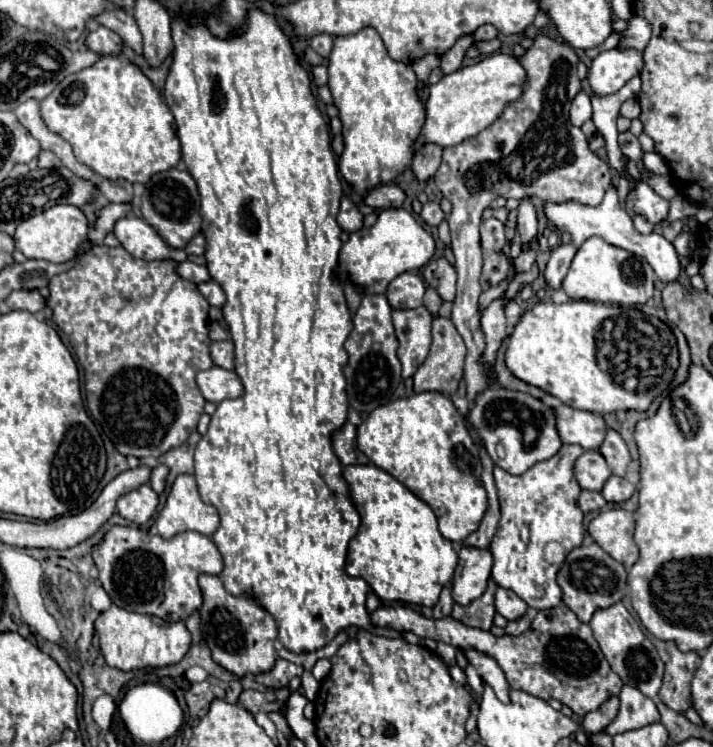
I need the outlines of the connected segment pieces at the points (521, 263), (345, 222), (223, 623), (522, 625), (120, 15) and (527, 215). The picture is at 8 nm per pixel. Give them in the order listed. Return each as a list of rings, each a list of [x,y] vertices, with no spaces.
[[[521,251],[519,257],[513,259],[513,269],[515,273],[525,273],[531,269],[533,263],[535,263],[535,251]]]
[[[347,197],[341,199],[341,209],[339,209],[339,215],[337,215],[337,223],[347,233],[359,231],[363,227],[363,215],[355,207],[355,203],[351,203]]]
[[[201,575],[199,587],[203,591],[203,605],[199,609],[201,631],[213,653],[213,661],[237,677],[243,677],[247,673],[259,675],[273,669],[277,659],[275,619],[255,599],[233,597],[231,593],[227,593],[221,579],[215,575]]]
[[[527,615],[521,617],[521,619],[509,621],[507,627],[505,627],[505,635],[521,635],[521,633],[525,633],[529,629],[529,625],[531,625],[531,621],[529,621]]]
[[[107,11],[107,13],[101,13],[97,19],[95,19],[99,25],[105,25],[109,29],[113,29],[115,33],[119,33],[119,37],[137,53],[141,55],[143,53],[143,47],[141,47],[141,33],[139,33],[139,27],[133,19],[131,13],[127,11]]]
[[[527,197],[521,199],[521,205],[519,205],[517,231],[519,231],[521,247],[525,247],[525,245],[527,245],[529,241],[533,241],[535,235],[537,235],[537,211],[535,211],[533,203],[531,203]]]

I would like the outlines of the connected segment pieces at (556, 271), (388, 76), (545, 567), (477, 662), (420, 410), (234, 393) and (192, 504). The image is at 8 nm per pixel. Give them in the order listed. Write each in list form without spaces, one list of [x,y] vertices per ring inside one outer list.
[[[571,243],[559,245],[559,247],[555,247],[551,251],[551,259],[549,259],[549,263],[547,263],[545,271],[543,271],[543,279],[545,279],[549,289],[553,289],[553,291],[561,289],[563,277],[565,277],[569,265],[571,265],[575,253],[577,253],[577,249]]]
[[[371,27],[359,33],[337,37],[331,57],[329,57],[329,83],[333,95],[333,105],[339,111],[343,123],[343,153],[339,155],[339,173],[353,187],[355,193],[365,195],[367,191],[391,183],[399,173],[403,173],[413,159],[413,143],[417,141],[421,127],[425,123],[425,111],[417,95],[417,77],[411,65],[393,61],[379,37]]]
[[[563,445],[551,459],[533,465],[517,477],[495,467],[501,521],[491,549],[491,575],[499,587],[511,589],[537,611],[561,605],[561,587],[555,575],[567,553],[583,541],[583,511],[577,505],[581,487],[573,475],[573,463],[581,453],[579,445]]]
[[[465,649],[463,653],[465,653],[467,661],[477,669],[479,677],[495,691],[497,699],[501,703],[509,703],[509,683],[505,679],[503,669],[497,665],[497,661],[491,659],[491,657],[487,657],[485,653],[475,651],[475,649]]]
[[[427,391],[381,405],[357,427],[357,445],[371,463],[391,473],[433,509],[445,539],[463,543],[479,527],[487,511],[479,447],[447,395]]]
[[[213,365],[207,371],[197,373],[197,385],[203,397],[211,403],[221,403],[223,399],[233,399],[243,395],[243,383],[235,371]]]
[[[179,475],[167,495],[167,503],[159,513],[155,527],[165,539],[183,531],[197,531],[211,537],[219,527],[219,515],[213,505],[205,505],[201,501],[195,477]]]

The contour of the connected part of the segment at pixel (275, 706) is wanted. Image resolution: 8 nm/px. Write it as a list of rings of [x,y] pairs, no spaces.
[[[247,689],[239,695],[239,703],[249,711],[249,713],[259,713],[259,711],[279,711],[281,705],[289,699],[289,689],[275,689],[275,691],[253,691]]]

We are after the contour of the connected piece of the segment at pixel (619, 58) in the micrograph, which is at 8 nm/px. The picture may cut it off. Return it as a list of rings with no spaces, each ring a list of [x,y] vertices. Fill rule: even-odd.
[[[609,49],[593,59],[587,81],[593,95],[605,97],[619,91],[631,77],[639,75],[641,69],[643,57],[635,53],[635,49]]]

